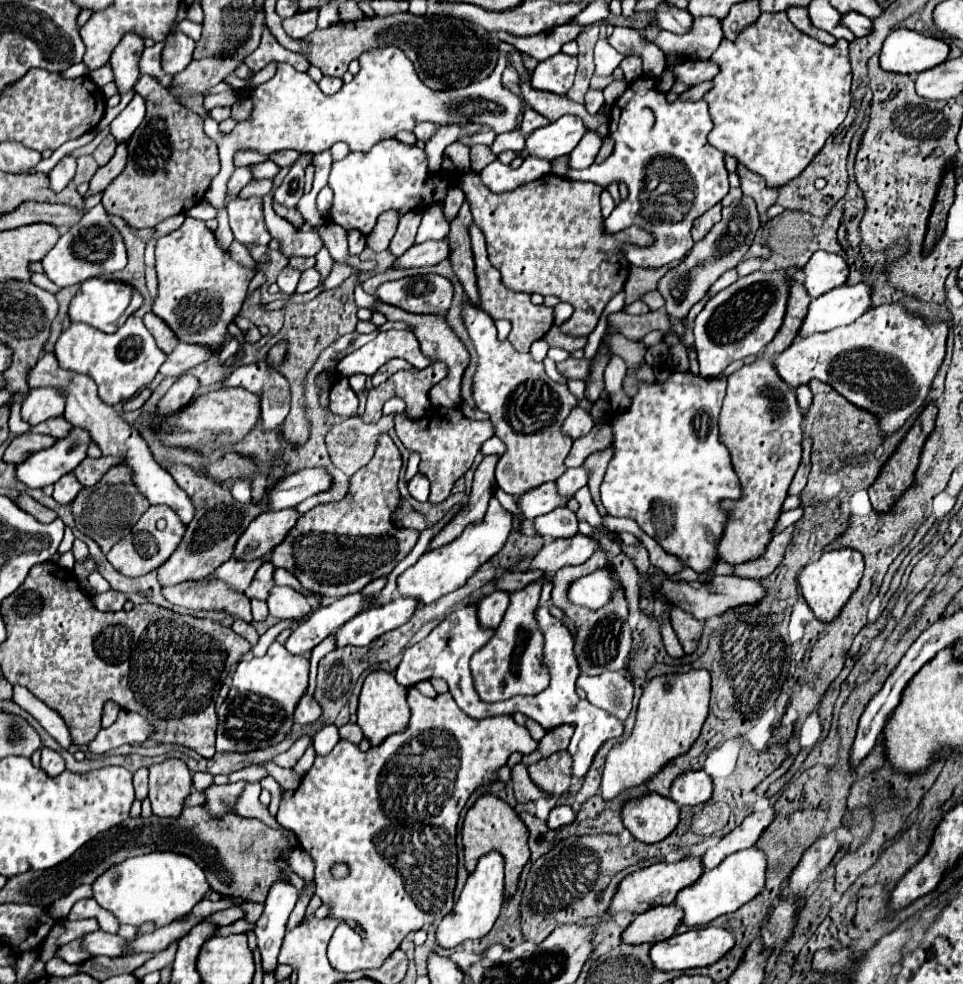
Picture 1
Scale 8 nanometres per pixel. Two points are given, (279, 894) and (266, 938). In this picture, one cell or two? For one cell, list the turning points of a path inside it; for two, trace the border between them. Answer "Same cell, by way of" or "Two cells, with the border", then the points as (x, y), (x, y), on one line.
Same cell, by way of (276, 915)

